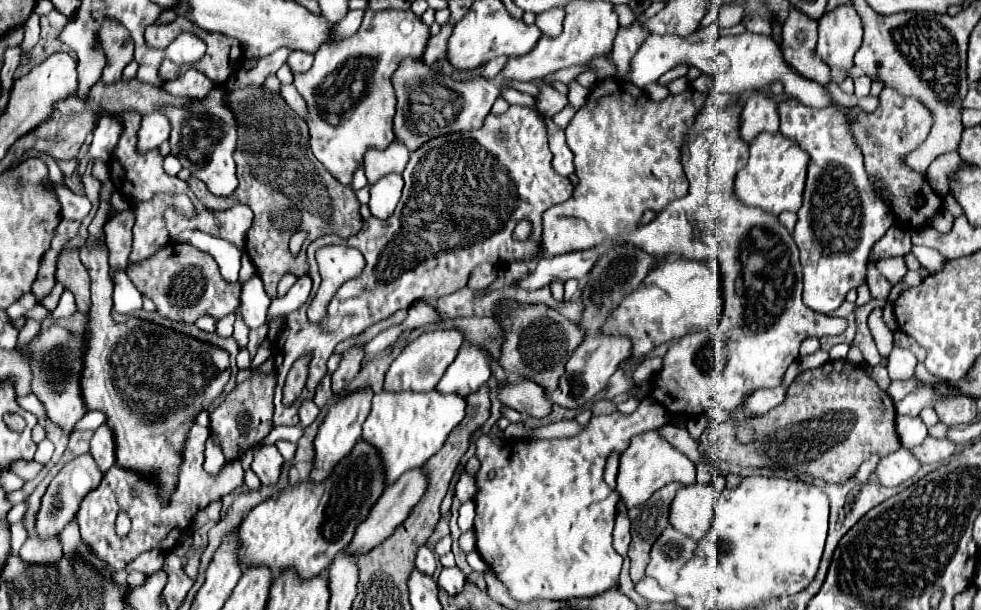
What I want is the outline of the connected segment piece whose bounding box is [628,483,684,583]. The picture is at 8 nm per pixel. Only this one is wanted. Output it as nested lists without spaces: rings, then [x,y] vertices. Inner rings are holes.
[[[670,483],[658,489],[646,503],[628,509],[628,517],[632,521],[632,543],[628,555],[632,559],[630,577],[634,583],[644,577],[646,565],[650,563],[650,549],[660,533],[670,525],[670,505],[680,487],[684,485]]]

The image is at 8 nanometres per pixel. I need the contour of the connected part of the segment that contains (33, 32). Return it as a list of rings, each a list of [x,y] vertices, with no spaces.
[[[32,13],[30,19],[24,23],[24,39],[20,43],[20,49],[22,51],[30,51],[34,49],[34,45],[38,43],[40,39],[40,25],[38,25],[38,15]]]

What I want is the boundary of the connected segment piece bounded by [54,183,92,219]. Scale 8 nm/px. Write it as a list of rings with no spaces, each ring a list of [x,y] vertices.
[[[54,183],[54,189],[58,193],[58,201],[62,205],[62,213],[68,219],[84,219],[90,213],[92,203],[88,201],[86,195],[76,195],[68,187],[62,187],[58,183]]]

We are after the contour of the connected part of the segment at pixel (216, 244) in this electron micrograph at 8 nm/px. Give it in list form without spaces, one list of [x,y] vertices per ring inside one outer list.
[[[182,231],[176,235],[176,241],[184,241],[196,249],[208,251],[216,259],[222,277],[231,283],[238,281],[242,251],[238,251],[232,243],[202,231]]]

